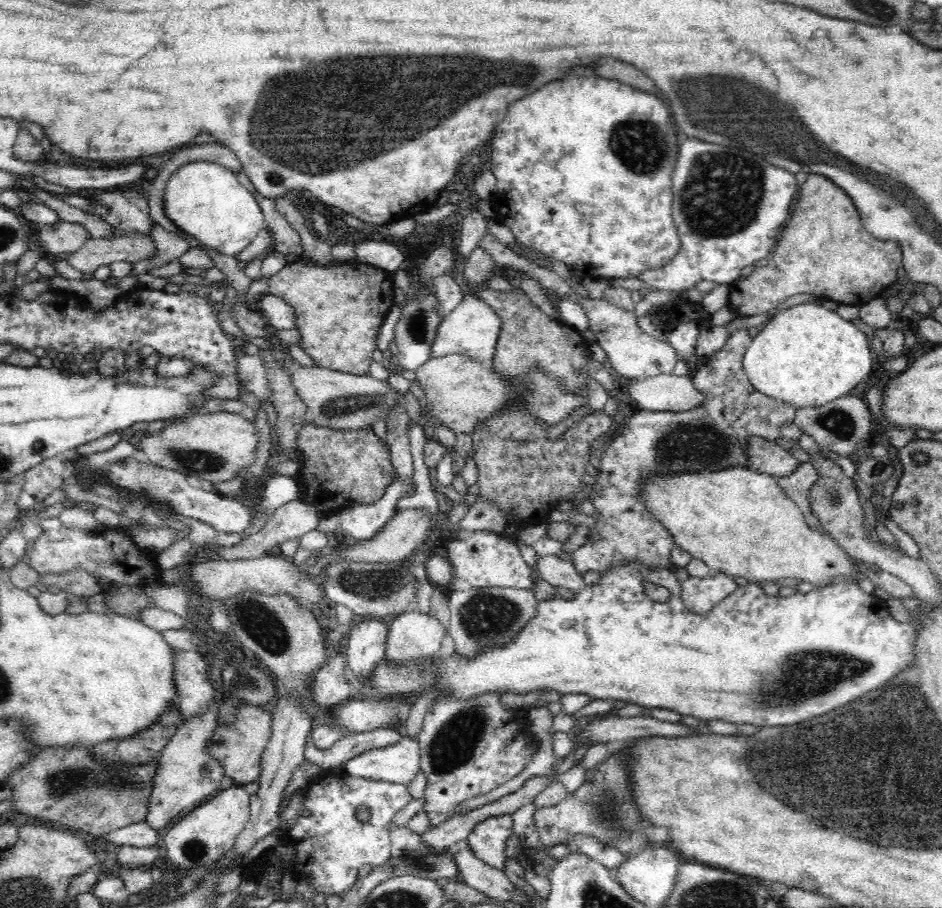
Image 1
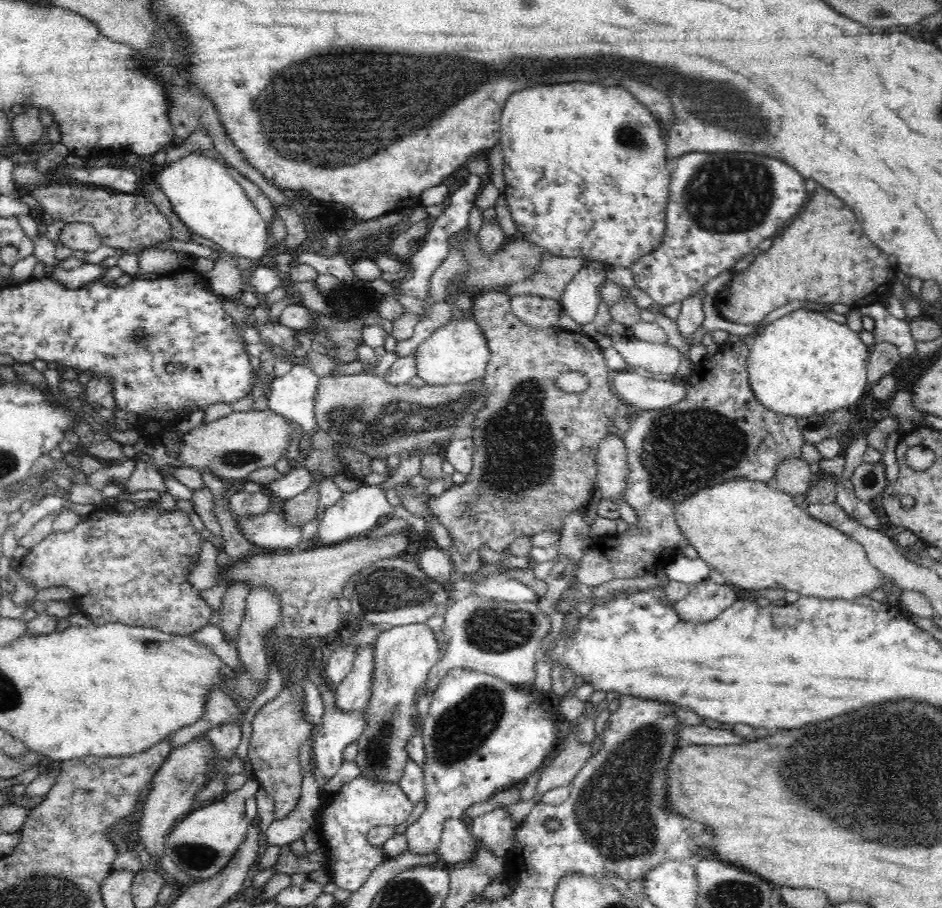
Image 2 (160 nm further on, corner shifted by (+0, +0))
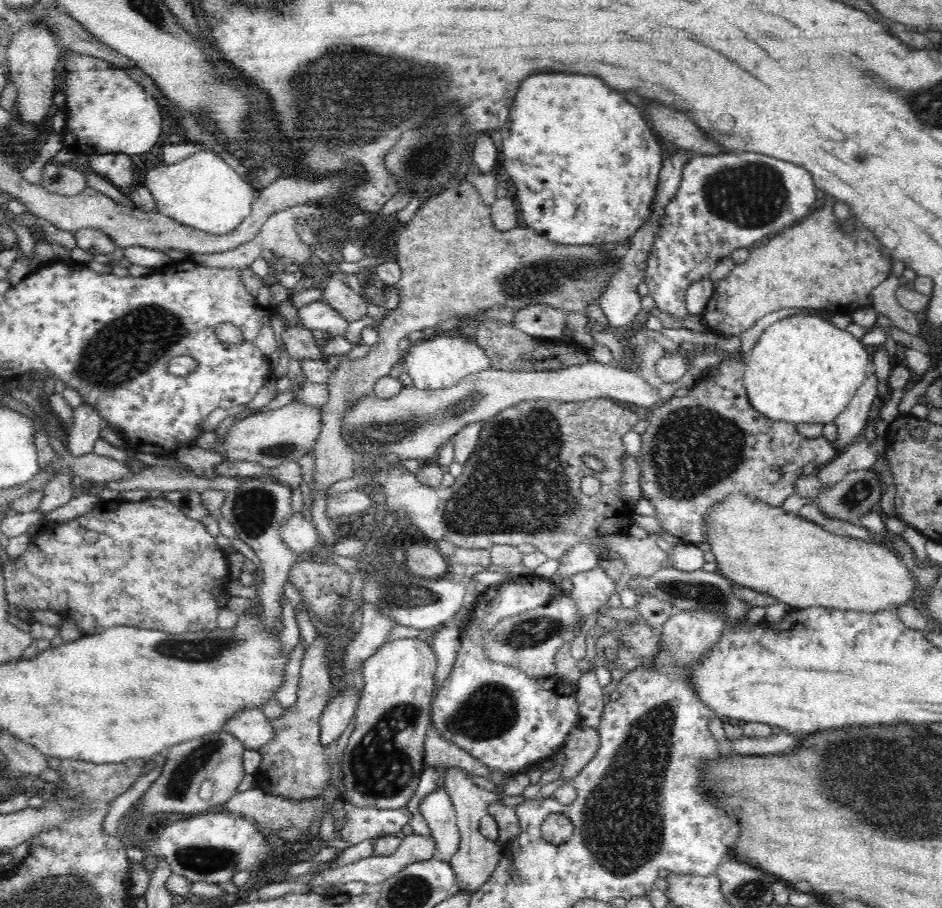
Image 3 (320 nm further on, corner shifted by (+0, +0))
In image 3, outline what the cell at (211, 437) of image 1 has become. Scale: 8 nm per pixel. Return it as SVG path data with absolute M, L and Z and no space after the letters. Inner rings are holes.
M294 401L278 410L256 412L228 428L225 443L218 440L216 444L216 453L220 453L226 461L254 462L266 468L280 466L290 459L298 461L302 456L313 452L322 430L322 416L322 407L313 408Z

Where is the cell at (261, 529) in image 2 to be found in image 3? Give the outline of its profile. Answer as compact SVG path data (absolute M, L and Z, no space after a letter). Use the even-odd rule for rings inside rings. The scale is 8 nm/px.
M297 512L288 517L290 520L280 528L286 547L295 554L314 552L318 546L318 536L320 535L314 522L308 515Z

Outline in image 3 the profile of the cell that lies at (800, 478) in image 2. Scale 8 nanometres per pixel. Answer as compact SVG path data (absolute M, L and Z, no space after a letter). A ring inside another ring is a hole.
M872 468L850 472L845 478L842 478L842 481L836 484L834 489L824 489L818 476L812 473L809 476L802 474L797 479L794 490L798 495L813 500L813 502L820 507L820 510L830 518L838 518L852 524L860 524L860 518L862 518L866 512L872 512L874 504L880 501L884 493L880 476L878 476L876 470Z

